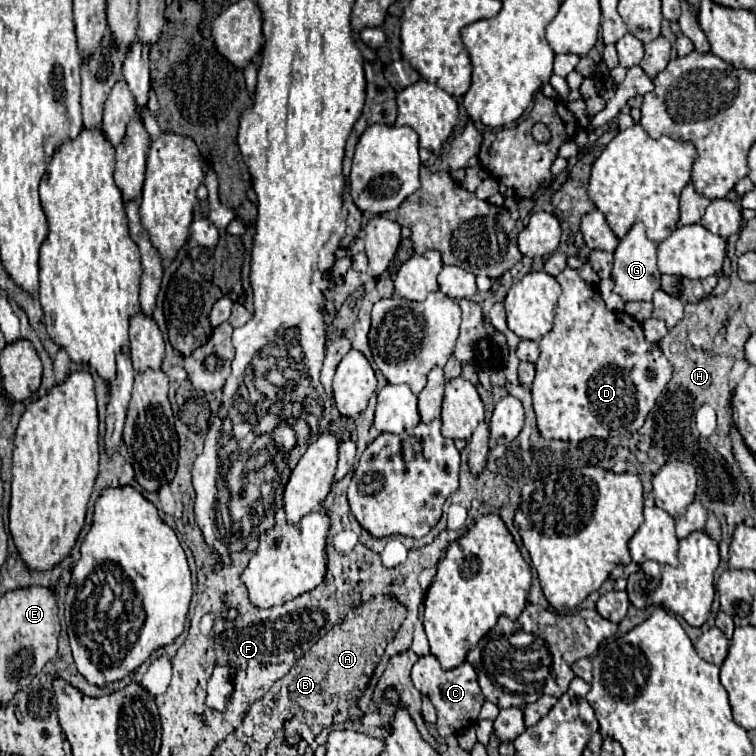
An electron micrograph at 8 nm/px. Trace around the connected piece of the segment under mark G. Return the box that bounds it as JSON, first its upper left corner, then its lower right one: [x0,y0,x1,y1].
[611,222,661,300]

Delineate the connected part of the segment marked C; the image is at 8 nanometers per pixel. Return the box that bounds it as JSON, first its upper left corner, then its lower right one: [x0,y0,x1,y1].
[411,654,485,736]

